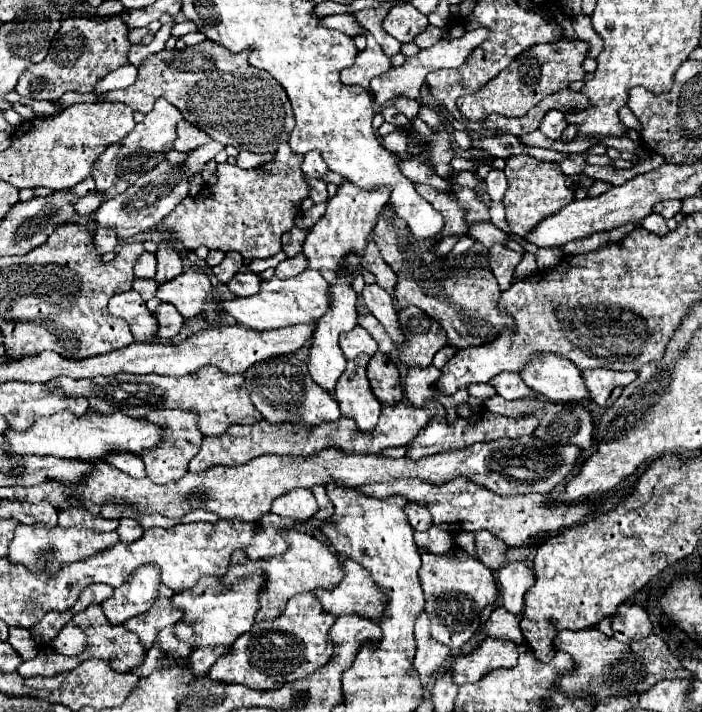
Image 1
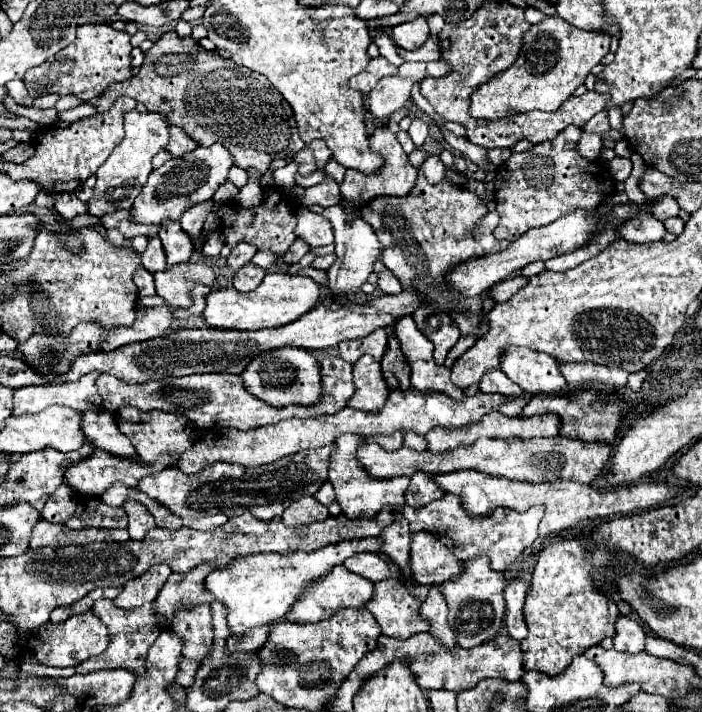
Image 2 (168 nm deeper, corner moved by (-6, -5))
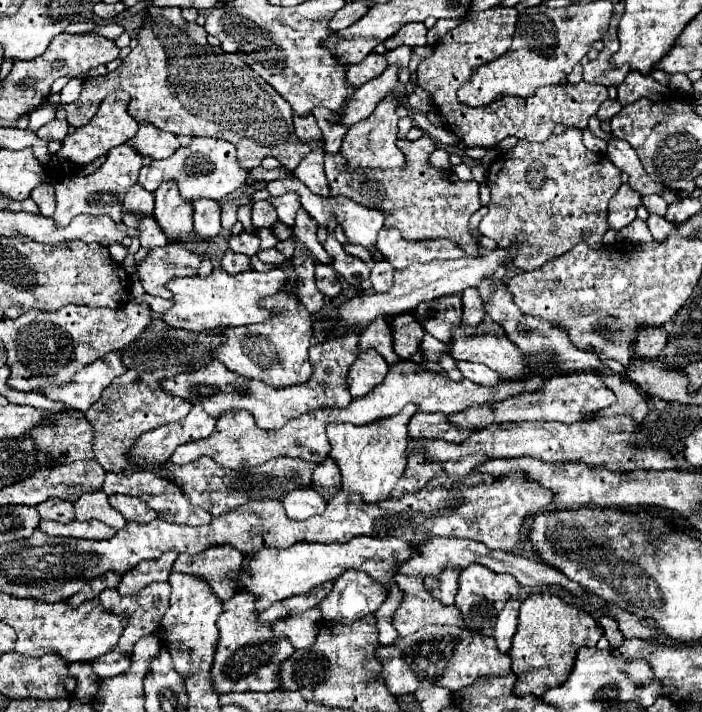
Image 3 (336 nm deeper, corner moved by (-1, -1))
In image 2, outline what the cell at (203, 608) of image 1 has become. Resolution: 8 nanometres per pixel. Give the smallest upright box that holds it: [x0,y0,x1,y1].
[205,537,381,635]

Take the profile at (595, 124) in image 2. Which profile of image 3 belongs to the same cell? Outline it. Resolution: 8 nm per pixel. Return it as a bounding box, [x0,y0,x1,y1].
[596,99,622,123]

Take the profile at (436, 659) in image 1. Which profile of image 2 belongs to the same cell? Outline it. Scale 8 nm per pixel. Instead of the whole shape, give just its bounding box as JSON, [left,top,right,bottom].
[421,587,457,647]

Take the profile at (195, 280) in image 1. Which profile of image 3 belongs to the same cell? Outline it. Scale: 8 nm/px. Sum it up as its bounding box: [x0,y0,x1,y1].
[138,243,202,299]

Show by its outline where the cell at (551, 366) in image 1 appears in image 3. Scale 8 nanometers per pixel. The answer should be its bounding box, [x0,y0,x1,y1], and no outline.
[450,323,528,379]

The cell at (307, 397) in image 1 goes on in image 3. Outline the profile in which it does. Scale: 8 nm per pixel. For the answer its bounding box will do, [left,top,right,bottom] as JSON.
[214,293,312,387]

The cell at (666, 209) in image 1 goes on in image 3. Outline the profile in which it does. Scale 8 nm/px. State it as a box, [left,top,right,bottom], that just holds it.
[642,195,668,215]

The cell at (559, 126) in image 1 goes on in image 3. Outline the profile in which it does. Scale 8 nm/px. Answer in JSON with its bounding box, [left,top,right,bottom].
[480,127,622,271]

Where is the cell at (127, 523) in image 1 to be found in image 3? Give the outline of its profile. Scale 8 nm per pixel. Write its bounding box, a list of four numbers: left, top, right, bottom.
[110,495,158,523]

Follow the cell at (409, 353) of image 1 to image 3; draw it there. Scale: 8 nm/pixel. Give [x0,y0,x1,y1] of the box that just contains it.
[414,295,462,343]

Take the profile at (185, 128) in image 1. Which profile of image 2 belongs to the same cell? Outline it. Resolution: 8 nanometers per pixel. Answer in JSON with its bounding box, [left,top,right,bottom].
[163,127,197,157]

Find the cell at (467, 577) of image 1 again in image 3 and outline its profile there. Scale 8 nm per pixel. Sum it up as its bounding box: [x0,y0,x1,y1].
[454,563,520,633]

